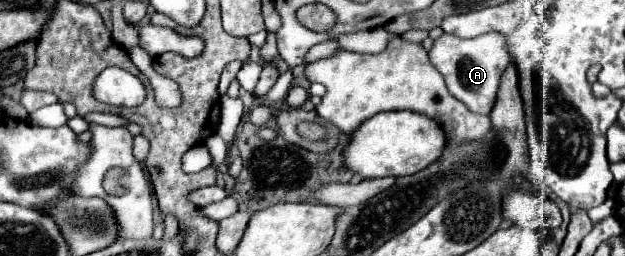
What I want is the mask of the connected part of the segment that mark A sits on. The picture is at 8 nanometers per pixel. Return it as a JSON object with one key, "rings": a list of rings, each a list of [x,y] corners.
{"rings":[[[489,32],[473,40],[443,34],[433,42],[433,48],[429,50],[429,58],[433,66],[443,74],[449,94],[461,100],[471,112],[477,112],[477,114],[491,112],[497,98],[499,78],[507,68],[507,64],[513,62],[513,54],[509,52],[509,48],[505,48],[503,34],[497,34],[497,32]]]}

